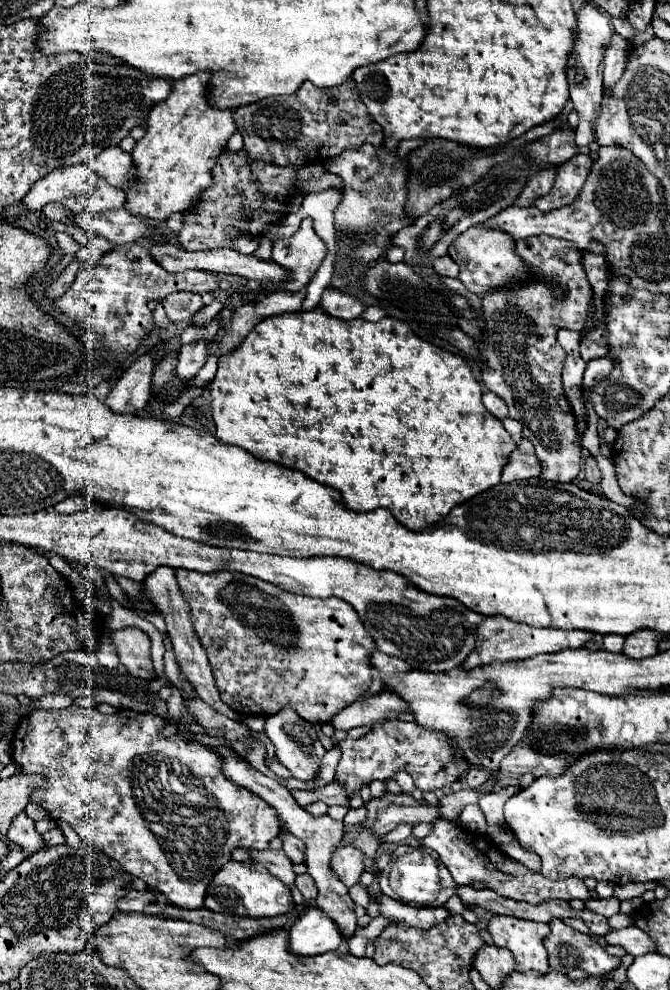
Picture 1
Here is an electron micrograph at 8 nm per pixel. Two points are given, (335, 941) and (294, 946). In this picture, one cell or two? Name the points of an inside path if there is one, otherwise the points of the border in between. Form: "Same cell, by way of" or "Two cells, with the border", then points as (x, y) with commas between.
Same cell, by way of (299, 942)

